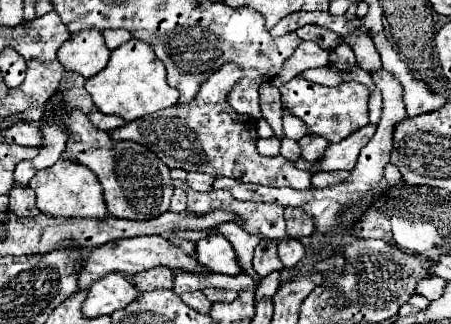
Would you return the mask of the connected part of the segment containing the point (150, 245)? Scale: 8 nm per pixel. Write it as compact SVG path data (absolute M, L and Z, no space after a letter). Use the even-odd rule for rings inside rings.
M151 235L151 237L129 237L129 239L119 239L119 241L109 241L107 245L99 245L93 247L91 253L87 255L81 271L77 273L77 283L81 289L89 287L91 283L95 283L97 279L105 277L107 273L127 273L127 275L135 275L141 271L147 271L155 265L167 265L171 271L175 269L183 269L183 271L193 271L193 273L207 273L203 269L199 269L199 263L195 257L187 257L179 247L175 247L169 239L159 237L159 235Z

